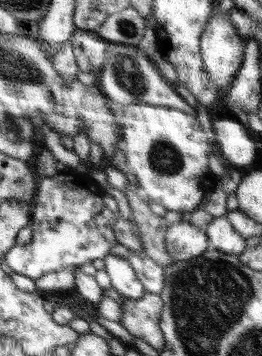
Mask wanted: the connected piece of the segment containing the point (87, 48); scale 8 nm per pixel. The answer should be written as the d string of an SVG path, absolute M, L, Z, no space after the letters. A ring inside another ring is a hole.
M90 30L75 31L70 41L79 71L99 75L107 51L106 41Z

